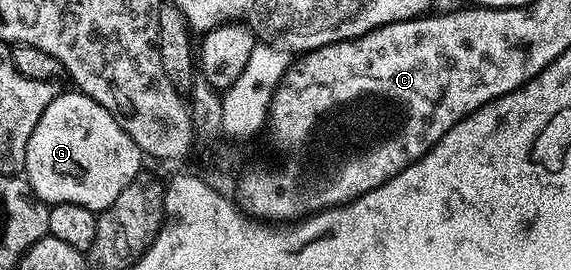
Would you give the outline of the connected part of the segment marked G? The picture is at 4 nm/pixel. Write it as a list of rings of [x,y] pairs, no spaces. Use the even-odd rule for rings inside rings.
[[[59,92],[44,108],[44,116],[28,140],[24,177],[42,202],[80,204],[101,212],[143,173],[144,155],[103,106],[84,93],[73,93]]]

